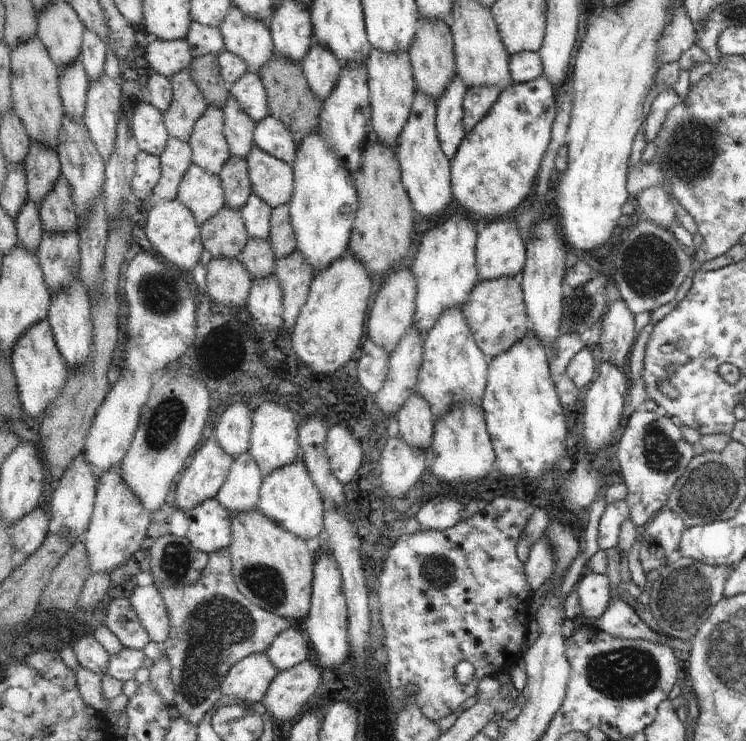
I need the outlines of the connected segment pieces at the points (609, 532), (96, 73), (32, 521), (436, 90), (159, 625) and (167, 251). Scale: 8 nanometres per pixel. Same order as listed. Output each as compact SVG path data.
M626 500L607 505L601 517L601 534L597 539L599 548L615 548L620 541L621 525L631 517L630 506Z
M86 26L80 59L91 81L97 81L106 72L106 56L109 49L99 33Z
M41 507L33 509L28 515L25 515L19 522L16 522L11 530L14 536L14 545L17 552L26 554L25 560L29 558L36 550L42 547L44 540L49 532L49 516Z
M421 15L417 26L416 38L413 39L408 53L419 91L423 91L437 100L441 95L444 95L451 79L457 75L454 36L449 22L441 19L430 19Z
M155 584L146 587L136 585L129 601L151 640L159 645L165 642L170 635L170 616L166 602Z
M179 198L173 200L162 199L148 212L145 232L156 254L165 257L171 264L191 271L201 260L205 250L201 224L196 220L193 211Z

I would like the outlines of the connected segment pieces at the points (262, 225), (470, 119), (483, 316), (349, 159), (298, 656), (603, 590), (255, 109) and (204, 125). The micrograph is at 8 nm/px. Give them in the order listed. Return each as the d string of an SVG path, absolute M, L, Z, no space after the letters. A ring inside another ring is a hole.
M253 192L248 203L240 210L251 237L269 240L272 231L273 208Z
M472 86L464 100L466 134L473 130L497 102L502 88L498 86Z
M514 277L480 279L470 292L470 299L463 305L469 328L472 328L476 343L488 359L509 350L532 328L533 321L527 312L523 287Z
M353 63L344 65L335 90L324 100L324 110L320 114L319 129L326 139L344 158L352 175L362 165L365 143L372 136L372 94L370 92L368 65Z
M291 627L276 638L276 642L266 653L280 672L293 668L313 656L313 650L306 634L297 632Z
M588 572L578 582L576 592L582 614L589 619L598 619L607 609L613 597L611 582L605 574Z
M249 72L241 80L229 85L229 92L230 98L236 98L255 122L261 122L271 116L268 92L257 73Z
M208 105L189 140L194 150L194 162L216 175L221 174L225 163L233 155L224 128L224 109Z

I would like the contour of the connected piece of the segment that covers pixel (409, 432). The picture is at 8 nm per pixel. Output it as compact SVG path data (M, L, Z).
M417 391L409 396L406 403L398 410L399 434L410 444L422 448L430 457L430 448L434 439L434 428L436 423L436 414L433 412L431 405L426 401L423 395Z

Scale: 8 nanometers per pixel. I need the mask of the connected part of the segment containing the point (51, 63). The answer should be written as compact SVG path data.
M35 35L10 51L12 58L12 93L16 113L28 128L33 141L55 150L60 143L60 130L66 110L60 91L60 69L41 37Z

